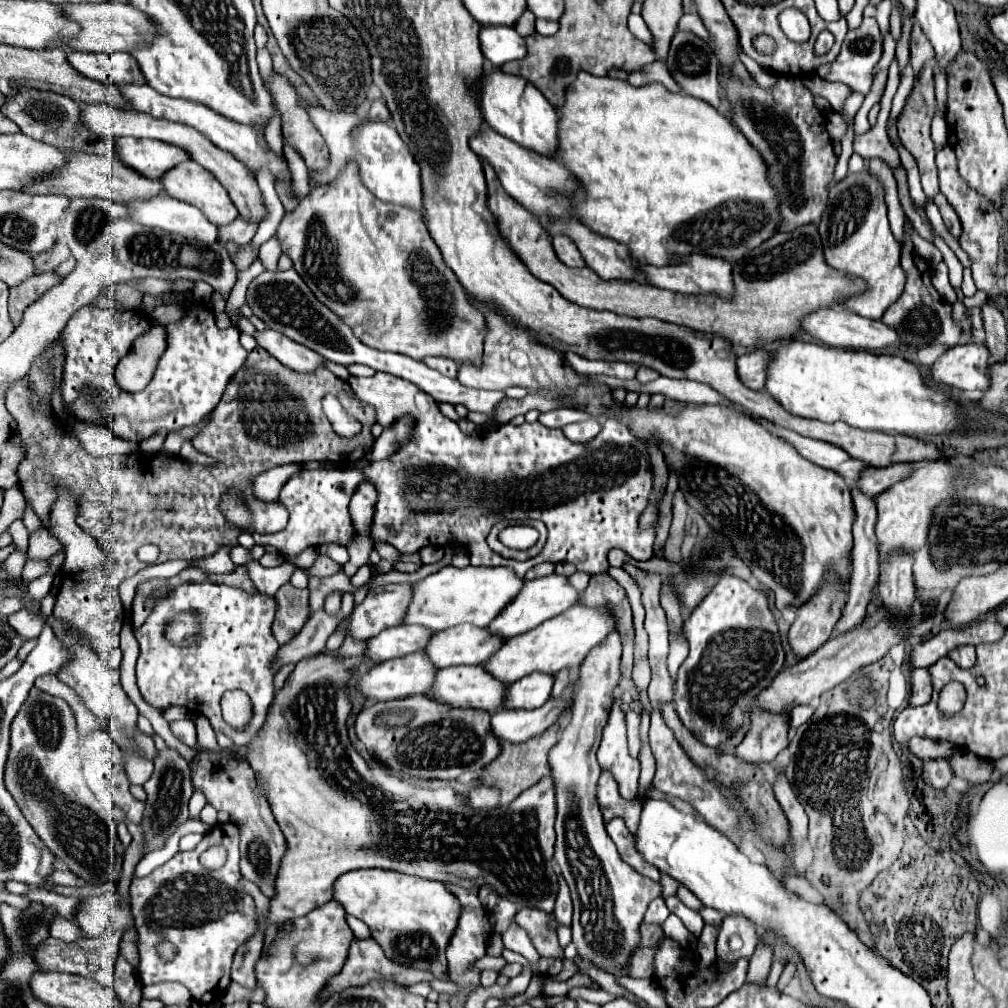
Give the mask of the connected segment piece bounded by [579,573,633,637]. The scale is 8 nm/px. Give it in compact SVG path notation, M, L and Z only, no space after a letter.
M601 573L599 577L591 577L587 589L579 597L579 605L591 607L591 609L607 609L607 613L615 617L621 637L633 631L633 613L631 613L625 589L607 573Z

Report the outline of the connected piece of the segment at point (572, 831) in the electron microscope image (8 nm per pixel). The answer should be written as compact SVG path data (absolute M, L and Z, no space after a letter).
M609 633L607 639L593 647L587 657L581 663L579 669L579 683L575 685L575 701L573 701L573 715L569 725L561 731L561 737L557 745L551 749L551 775L555 777L557 785L557 821L555 821L555 861L561 867L561 875L565 877L569 889L571 889L571 899L573 899L573 943L577 945L579 957L587 957L595 961L597 965L603 965L607 973L617 973L619 965L627 961L627 953L635 947L635 941L639 941L639 925L643 923L643 913L647 911L647 905L655 899L661 897L661 885L639 875L631 865L627 865L617 849L611 837L605 831L605 821L599 811L597 803L597 781L601 775L601 767L597 763L595 751L601 741L601 731L607 723L607 713L611 709L613 701L613 691L615 685L619 683L619 661L621 661L621 639L619 633Z

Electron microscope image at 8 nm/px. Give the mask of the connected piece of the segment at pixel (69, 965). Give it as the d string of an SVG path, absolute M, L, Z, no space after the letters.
M113 927L113 933L109 933L109 935L101 935L95 939L83 939L83 941L75 941L75 943L45 939L35 949L35 961L45 971L65 971L65 973L93 979L101 987L113 987L113 965L117 959L119 941L121 941L121 929L115 929L115 927Z

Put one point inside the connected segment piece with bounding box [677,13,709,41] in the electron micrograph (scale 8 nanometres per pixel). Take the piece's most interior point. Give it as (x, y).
(691, 22)

